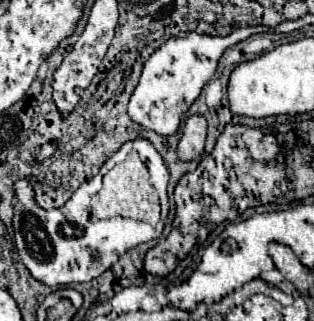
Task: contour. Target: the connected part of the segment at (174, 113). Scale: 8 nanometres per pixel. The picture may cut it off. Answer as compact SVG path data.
M244 27L236 29L234 33L226 37L208 37L198 33L188 33L186 37L174 37L168 39L158 51L152 53L152 57L144 63L142 77L130 97L128 103L128 115L132 121L136 121L140 127L156 131L158 135L170 137L178 131L182 115L190 109L190 105L198 99L202 87L210 81L218 67L218 59L222 53L244 41L246 37L262 31L262 27Z

